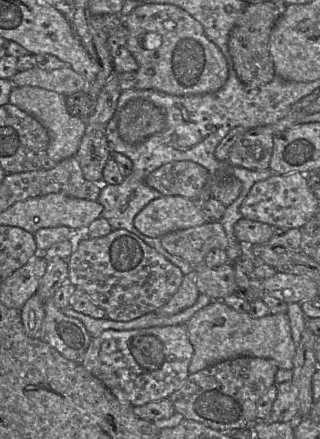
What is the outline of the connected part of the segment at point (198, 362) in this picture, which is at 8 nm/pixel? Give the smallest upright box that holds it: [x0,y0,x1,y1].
[185,300,296,373]

